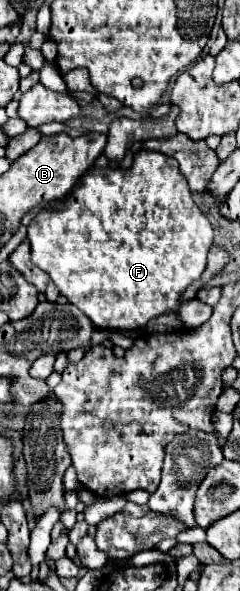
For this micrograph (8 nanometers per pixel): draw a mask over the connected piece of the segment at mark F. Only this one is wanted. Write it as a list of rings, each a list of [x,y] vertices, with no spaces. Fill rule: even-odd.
[[[142,149],[134,155],[134,163],[130,169],[120,169],[120,167],[106,167],[106,169],[98,169],[98,167],[90,167],[82,179],[78,181],[78,185],[72,189],[72,195],[66,197],[58,207],[50,207],[50,209],[42,209],[28,225],[28,241],[30,241],[30,253],[32,253],[32,263],[40,269],[44,269],[50,279],[56,283],[56,287],[60,289],[60,293],[72,303],[76,305],[82,313],[86,313],[86,317],[96,323],[98,327],[120,327],[120,329],[140,329],[144,327],[152,317],[158,317],[170,309],[176,309],[176,303],[180,299],[180,293],[196,279],[200,279],[200,275],[206,269],[206,255],[212,247],[214,241],[214,231],[210,227],[210,221],[206,219],[206,215],[196,207],[196,203],[190,197],[190,189],[188,183],[184,179],[184,175],[178,169],[178,163],[172,157],[166,157],[162,153],[156,151],[148,151]]]

